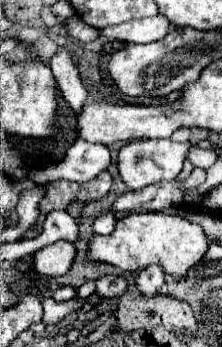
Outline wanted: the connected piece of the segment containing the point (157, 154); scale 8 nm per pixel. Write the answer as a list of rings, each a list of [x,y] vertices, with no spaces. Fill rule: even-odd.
[[[142,139],[126,143],[118,153],[118,173],[128,189],[142,189],[152,183],[172,181],[182,171],[182,163],[186,159],[186,149],[190,143],[174,143],[170,139]]]

